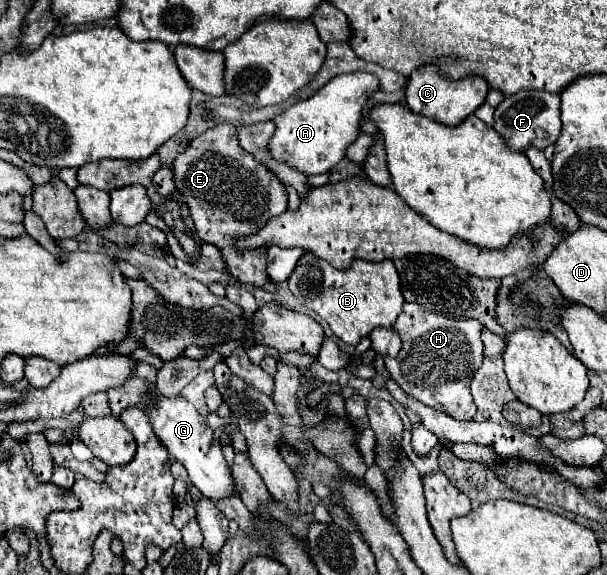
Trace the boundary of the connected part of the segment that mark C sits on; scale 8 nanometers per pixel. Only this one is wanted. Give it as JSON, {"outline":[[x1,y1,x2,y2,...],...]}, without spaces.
{"outline":[[424,66,414,70,414,74,406,82,406,104,414,114,422,114,430,120,442,122,446,126,458,126,466,116,474,114,476,108,480,108,486,100,488,84,486,80,478,76,468,76,458,82,450,82,448,78,442,78,434,66]]}

